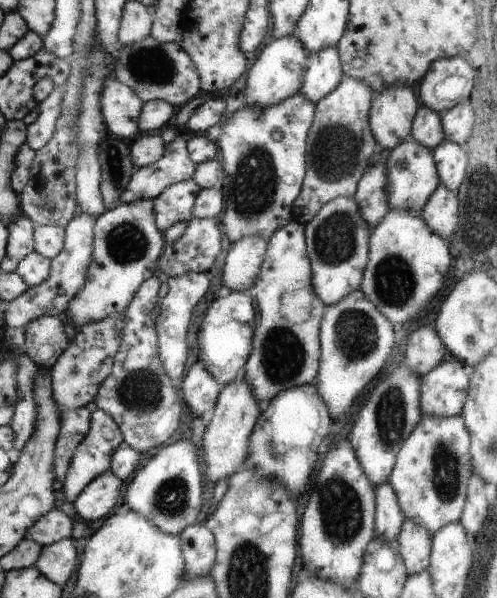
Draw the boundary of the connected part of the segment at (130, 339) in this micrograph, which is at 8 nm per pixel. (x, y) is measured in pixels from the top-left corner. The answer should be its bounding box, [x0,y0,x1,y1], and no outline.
[97,275,183,453]

